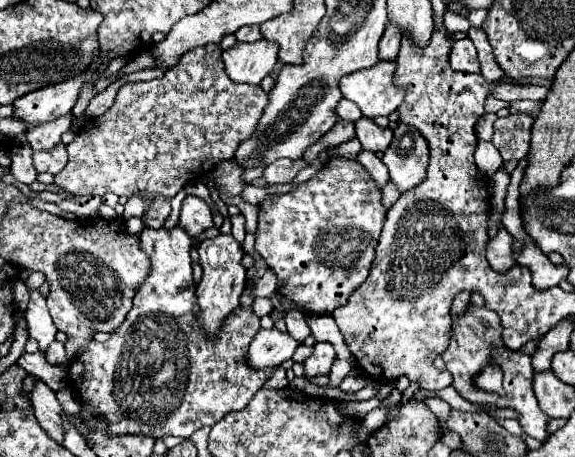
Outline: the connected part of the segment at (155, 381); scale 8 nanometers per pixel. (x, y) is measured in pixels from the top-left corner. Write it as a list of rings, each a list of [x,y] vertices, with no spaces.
[[[179,227],[173,229],[143,229],[139,235],[139,247],[151,259],[151,271],[143,285],[133,297],[133,309],[127,313],[125,321],[111,333],[109,341],[91,341],[87,349],[73,357],[67,365],[67,377],[71,387],[77,391],[81,403],[89,405],[95,419],[105,419],[105,435],[145,435],[153,439],[163,439],[167,435],[177,435],[189,439],[197,429],[205,425],[215,425],[231,411],[241,411],[251,397],[267,383],[267,379],[277,371],[275,367],[255,369],[247,363],[247,351],[253,337],[259,333],[259,317],[251,307],[237,307],[231,311],[217,335],[209,341],[201,327],[197,311],[197,295],[191,269],[191,237]]]

